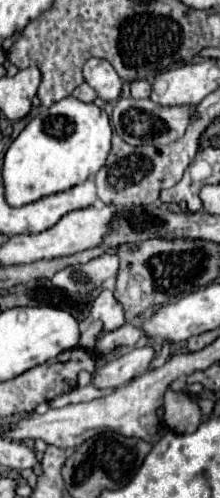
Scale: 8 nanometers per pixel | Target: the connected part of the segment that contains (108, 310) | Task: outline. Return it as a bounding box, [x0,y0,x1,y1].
[91,289,125,333]

